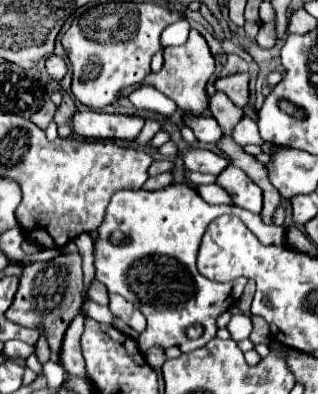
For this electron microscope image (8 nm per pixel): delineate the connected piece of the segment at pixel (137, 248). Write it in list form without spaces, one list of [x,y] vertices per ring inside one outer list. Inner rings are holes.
[[[187,182],[171,184],[155,192],[119,190],[111,196],[103,224],[97,228],[95,238],[93,256],[97,280],[103,282],[109,292],[121,294],[145,314],[147,330],[137,338],[143,356],[147,356],[147,352],[155,346],[163,350],[177,346],[181,348],[181,352],[193,352],[197,348],[203,348],[211,338],[215,338],[217,316],[221,312],[227,312],[241,298],[247,278],[239,277],[225,283],[211,282],[201,276],[195,266],[201,236],[209,222],[221,214],[239,216],[263,244],[287,246],[285,228],[271,228],[261,222],[259,214],[247,212],[233,204],[211,206],[201,200],[197,190]],[[195,322],[201,322],[205,326],[205,334],[201,340],[185,338],[185,328]]]

